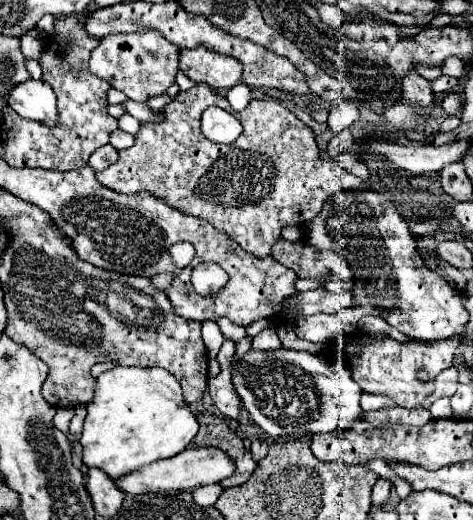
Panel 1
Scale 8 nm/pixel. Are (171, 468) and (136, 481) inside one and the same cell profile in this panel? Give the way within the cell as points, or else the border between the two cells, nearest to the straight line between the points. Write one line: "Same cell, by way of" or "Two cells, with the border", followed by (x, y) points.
Same cell, by way of (154, 473)

